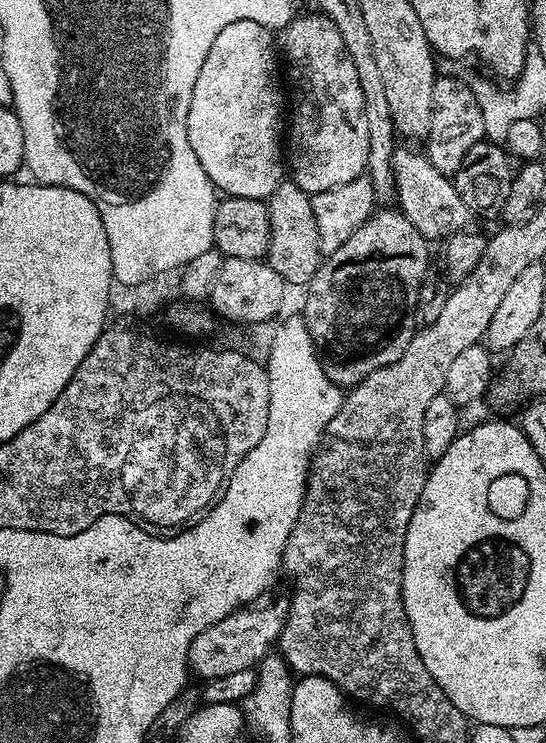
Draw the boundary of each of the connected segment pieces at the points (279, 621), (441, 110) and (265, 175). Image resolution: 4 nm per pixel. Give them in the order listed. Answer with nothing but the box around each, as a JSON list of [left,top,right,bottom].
[[188,594,288,681],[426,75,486,178],[186,20,286,201]]

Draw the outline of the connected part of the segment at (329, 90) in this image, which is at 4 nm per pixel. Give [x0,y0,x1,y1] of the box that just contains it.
[282,14,368,193]

